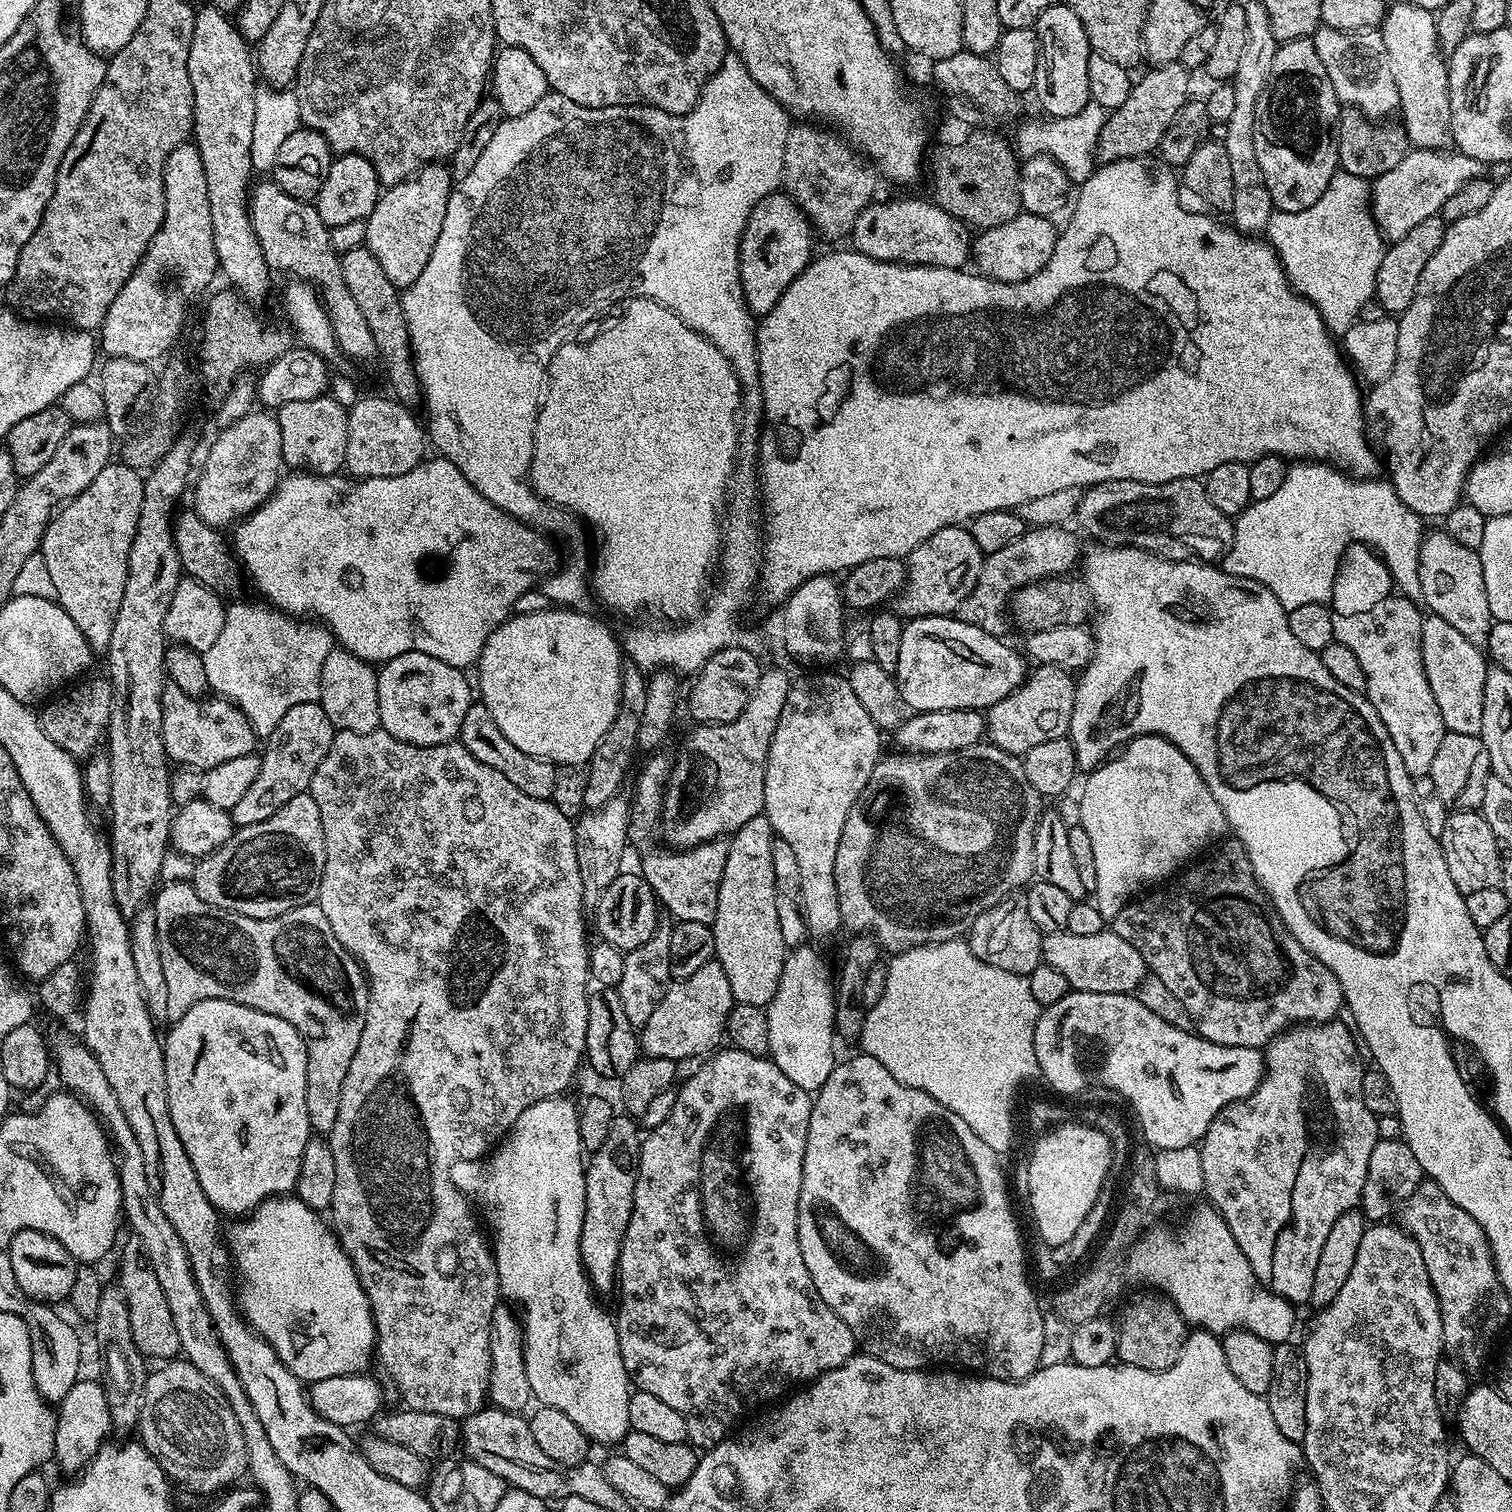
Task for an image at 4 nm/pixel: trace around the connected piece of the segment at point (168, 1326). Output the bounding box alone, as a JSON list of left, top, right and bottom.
[118,1235,181,1362]

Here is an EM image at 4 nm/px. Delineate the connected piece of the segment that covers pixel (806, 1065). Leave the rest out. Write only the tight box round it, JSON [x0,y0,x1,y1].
[766,946,838,1094]

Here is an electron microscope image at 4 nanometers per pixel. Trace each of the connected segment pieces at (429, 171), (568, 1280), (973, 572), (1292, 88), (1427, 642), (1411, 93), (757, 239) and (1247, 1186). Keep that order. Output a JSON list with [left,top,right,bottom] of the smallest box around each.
[[364,162,453,290],[450,1094,632,1445],[891,524,985,620],[1254,39,1341,211],[1422,614,1489,736],[1378,3,1452,150],[740,190,814,318],[1198,1019,1380,1306]]

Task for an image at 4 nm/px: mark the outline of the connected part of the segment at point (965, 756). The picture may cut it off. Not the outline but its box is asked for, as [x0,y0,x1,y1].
[834,750,1042,954]

